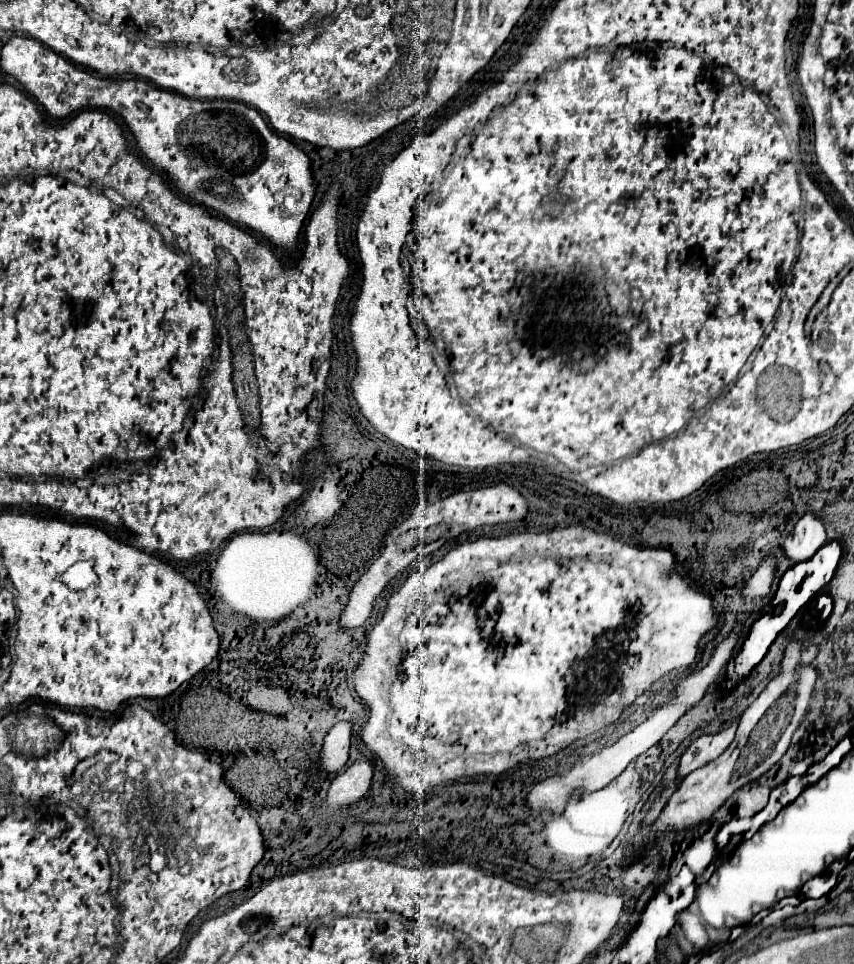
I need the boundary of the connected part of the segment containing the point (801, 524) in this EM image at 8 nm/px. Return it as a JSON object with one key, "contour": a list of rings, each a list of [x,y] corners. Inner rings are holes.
{"contour":[[[806,512],[784,540],[782,552],[792,564],[798,564],[810,560],[818,552],[818,548],[824,546],[824,542],[826,542],[824,522],[816,518],[814,512]]]}

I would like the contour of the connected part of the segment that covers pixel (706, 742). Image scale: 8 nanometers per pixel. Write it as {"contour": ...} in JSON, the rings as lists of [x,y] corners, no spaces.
{"contour":[[[730,724],[728,728],[716,732],[716,734],[704,734],[700,738],[696,738],[692,742],[692,746],[682,754],[680,758],[680,766],[678,766],[678,780],[682,780],[684,776],[688,776],[690,772],[706,766],[708,762],[716,760],[734,740],[734,732],[736,732],[736,724]]]}

